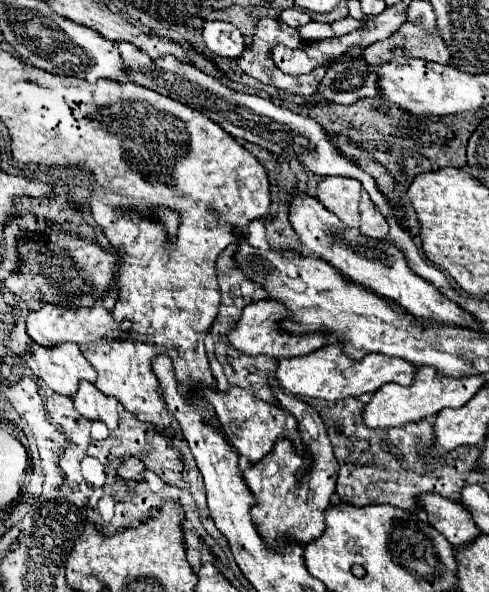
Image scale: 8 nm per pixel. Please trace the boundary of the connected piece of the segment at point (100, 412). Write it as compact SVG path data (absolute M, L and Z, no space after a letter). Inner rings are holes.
M81 381L79 391L73 395L75 409L87 419L103 421L111 431L119 427L119 401L103 395L93 383Z

